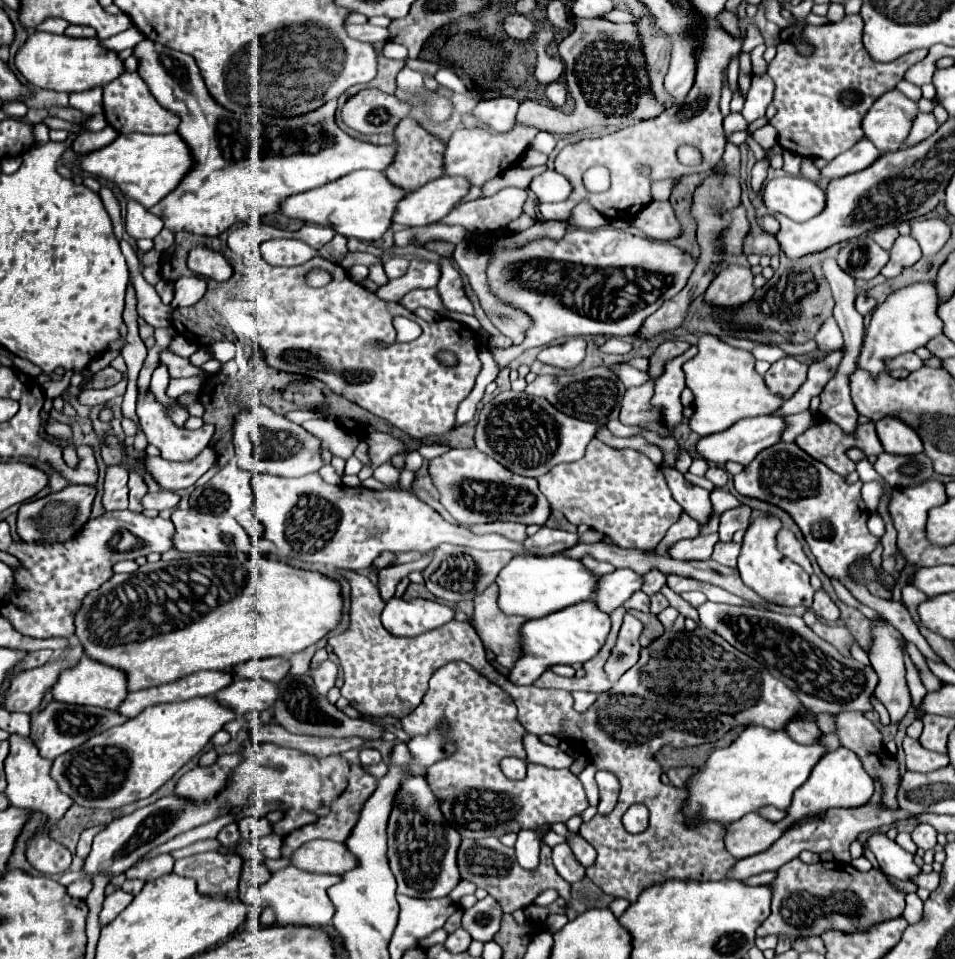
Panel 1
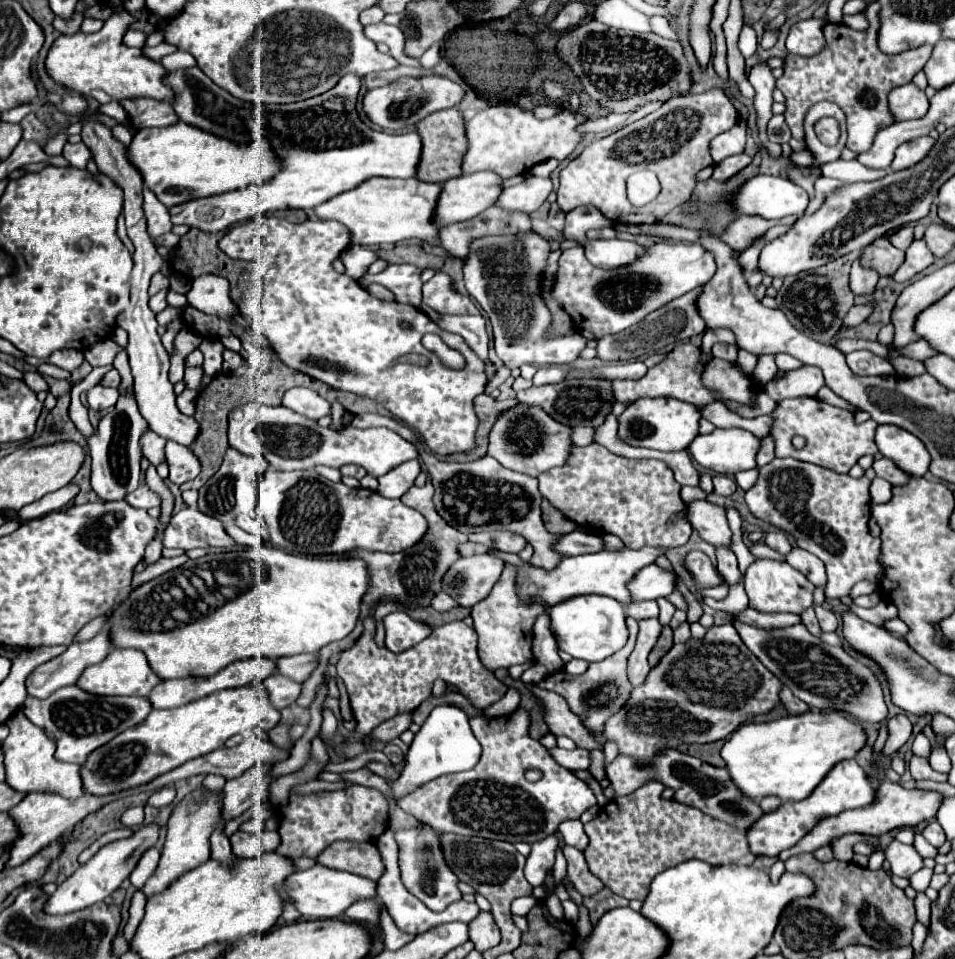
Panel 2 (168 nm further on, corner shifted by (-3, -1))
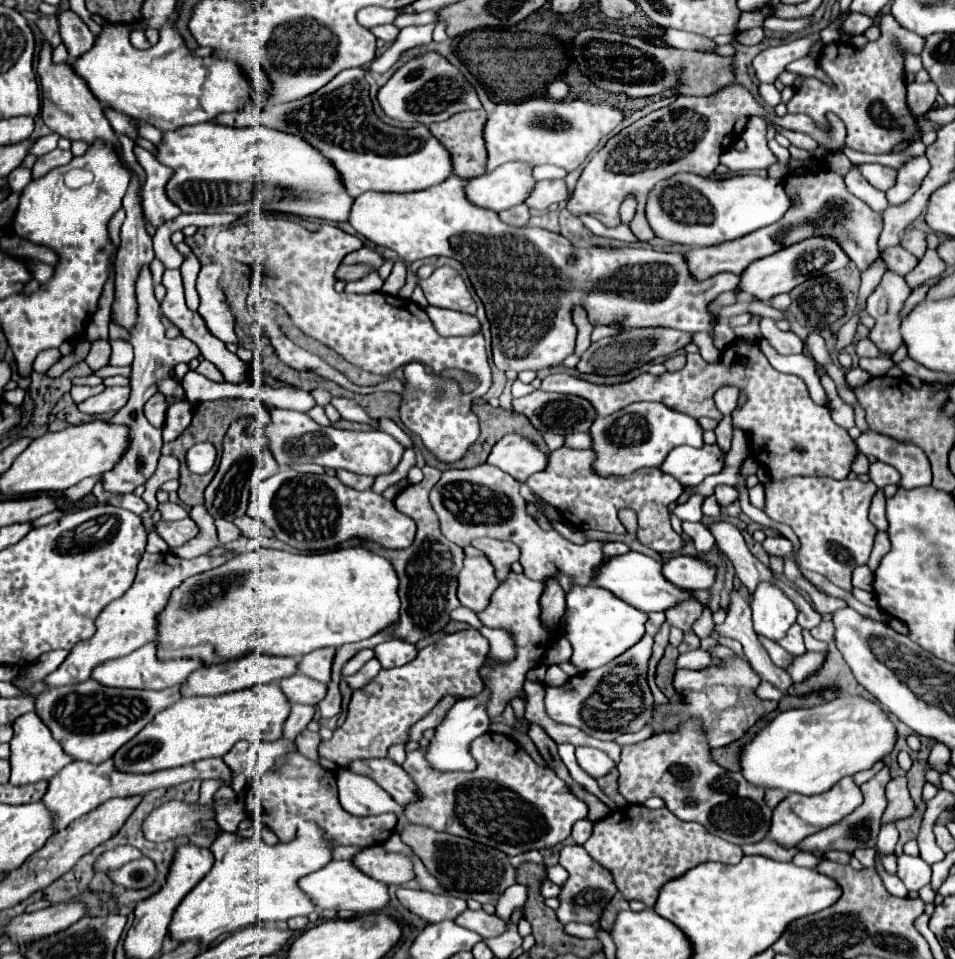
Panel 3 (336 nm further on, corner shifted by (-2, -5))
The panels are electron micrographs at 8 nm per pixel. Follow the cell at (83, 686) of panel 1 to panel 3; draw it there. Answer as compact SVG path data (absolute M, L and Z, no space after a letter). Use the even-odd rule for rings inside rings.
M147 643L139 649L135 649L135 653L129 653L127 657L121 657L115 661L105 661L103 665L99 665L99 669L95 669L95 673L91 673L91 679L95 679L97 683L101 683L105 687L159 691L159 689L167 689L167 687L183 683L187 679L187 675L199 667L201 667L199 661L191 661L191 659L179 659L179 661L167 661L167 663L159 661L155 657L155 643Z

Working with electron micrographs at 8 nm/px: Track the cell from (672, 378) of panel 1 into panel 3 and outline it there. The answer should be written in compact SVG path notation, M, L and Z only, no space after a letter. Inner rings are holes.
M657 401L631 403L611 417L597 417L595 425L591 425L591 437L599 475L627 475L641 467L659 467L671 449L679 445L703 445L703 429L697 419Z

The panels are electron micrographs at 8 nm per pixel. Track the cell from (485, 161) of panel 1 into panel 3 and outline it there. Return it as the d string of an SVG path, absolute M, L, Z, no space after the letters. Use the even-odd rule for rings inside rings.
M531 99L525 103L501 103L495 107L493 113L487 115L485 127L483 127L483 139L485 139L485 149L487 149L487 173L497 169L499 165L507 161L519 161L519 163L529 163L529 165L557 165L563 167L565 171L577 169L585 157L597 147L599 139L613 131L623 119L623 113L611 105L593 105L587 101L561 101L555 103L551 99Z

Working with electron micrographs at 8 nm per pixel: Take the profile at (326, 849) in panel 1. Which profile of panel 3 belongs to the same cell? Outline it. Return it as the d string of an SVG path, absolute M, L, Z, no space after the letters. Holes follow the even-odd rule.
M381 845L359 851L351 861L353 865L357 865L357 869L361 869L361 873L385 885L405 885L415 877L409 857L387 853Z

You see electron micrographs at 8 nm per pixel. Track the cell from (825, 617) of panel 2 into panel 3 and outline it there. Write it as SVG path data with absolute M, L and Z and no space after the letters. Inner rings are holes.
M821 621L815 629L811 629L811 635L813 635L815 639L821 639L821 641L831 643L833 637L835 637L835 627L833 627L831 621Z

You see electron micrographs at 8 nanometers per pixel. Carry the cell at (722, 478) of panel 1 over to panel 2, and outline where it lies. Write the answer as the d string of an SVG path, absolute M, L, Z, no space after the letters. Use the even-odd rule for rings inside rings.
M714 475L712 481L714 481L714 491L718 495L724 495L724 497L730 497L738 487L732 477L724 477L724 475Z

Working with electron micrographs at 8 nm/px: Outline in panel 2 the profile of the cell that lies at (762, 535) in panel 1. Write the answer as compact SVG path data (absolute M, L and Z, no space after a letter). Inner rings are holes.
M758 559L744 573L744 587L750 599L750 607L762 613L802 613L812 605L814 585L794 567L784 561Z

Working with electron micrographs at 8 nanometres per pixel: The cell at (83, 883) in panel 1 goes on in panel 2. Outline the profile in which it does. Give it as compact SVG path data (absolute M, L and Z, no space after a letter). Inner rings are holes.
M142 825L130 839L120 839L120 841L108 843L86 865L78 867L64 883L58 885L58 889L54 891L54 895L50 895L50 899L46 901L44 911L48 915L66 915L66 913L74 913L74 911L86 909L88 905L104 901L132 873L132 869L136 867L140 855L146 849L154 847L156 841L158 841L158 827L156 825Z

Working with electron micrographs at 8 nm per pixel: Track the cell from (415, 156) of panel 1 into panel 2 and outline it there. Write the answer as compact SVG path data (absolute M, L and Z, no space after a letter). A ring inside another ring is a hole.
M444 109L428 115L416 125L420 137L422 137L422 159L418 165L418 179L428 181L428 183L440 183L448 181L452 177L462 175L462 159L464 153L468 151L468 139L464 135L464 115L458 109Z

